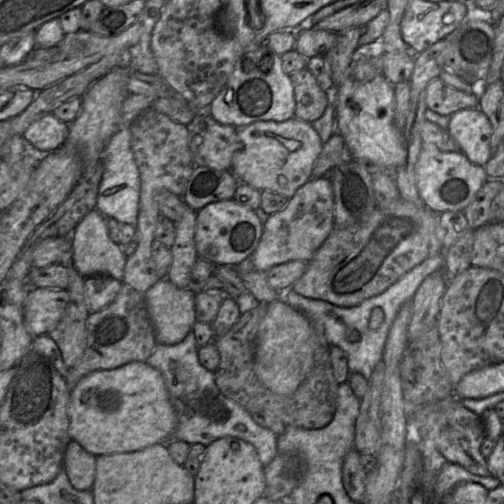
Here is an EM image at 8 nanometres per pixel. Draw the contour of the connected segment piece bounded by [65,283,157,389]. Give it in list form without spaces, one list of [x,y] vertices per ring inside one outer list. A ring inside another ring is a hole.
[[[123,283],[115,299],[87,319],[87,340],[81,360],[69,370],[65,380],[72,389],[83,377],[98,371],[119,368],[130,362],[146,362],[157,342],[144,294]]]

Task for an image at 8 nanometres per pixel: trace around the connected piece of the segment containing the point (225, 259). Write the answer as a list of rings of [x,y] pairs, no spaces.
[[[233,198],[209,203],[196,214],[194,241],[198,257],[216,265],[237,266],[256,249],[262,228],[255,211]]]

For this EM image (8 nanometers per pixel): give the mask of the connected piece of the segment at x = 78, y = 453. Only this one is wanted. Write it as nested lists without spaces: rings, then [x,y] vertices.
[[[71,440],[63,460],[71,485],[78,491],[91,490],[96,474],[96,456],[87,452],[79,443]]]

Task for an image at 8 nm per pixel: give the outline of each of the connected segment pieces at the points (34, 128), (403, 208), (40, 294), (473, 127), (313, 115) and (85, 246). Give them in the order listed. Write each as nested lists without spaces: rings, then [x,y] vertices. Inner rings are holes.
[[[53,113],[33,122],[23,133],[25,140],[41,152],[55,152],[67,140],[69,125]]]
[[[399,197],[386,208],[376,208],[367,221],[349,228],[334,227],[308,261],[304,274],[292,285],[299,295],[324,300],[341,307],[353,307],[364,300],[383,293],[401,276],[442,250],[436,235],[438,215],[423,205],[416,205]]]
[[[31,287],[24,304],[24,320],[32,336],[48,334],[64,315],[68,303],[67,290]]]
[[[465,108],[454,112],[447,130],[472,163],[485,166],[491,157],[492,126],[481,109]]]
[[[306,67],[292,72],[289,77],[294,89],[294,117],[312,123],[324,113],[329,95],[320,88],[315,76]]]
[[[97,209],[90,211],[77,224],[71,234],[72,257],[76,270],[85,278],[93,275],[105,275],[122,281],[127,257],[121,245],[115,244],[109,237],[106,217]]]

